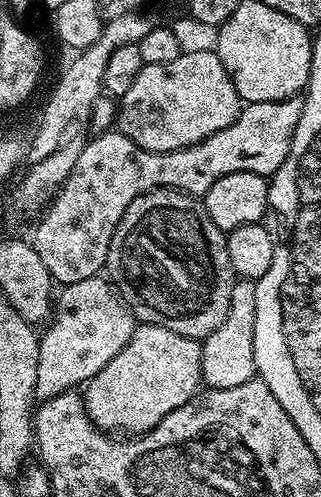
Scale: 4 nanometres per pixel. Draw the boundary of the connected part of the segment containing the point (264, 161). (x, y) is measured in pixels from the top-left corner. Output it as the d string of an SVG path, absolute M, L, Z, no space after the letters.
M300 97L250 103L241 106L239 117L226 129L218 129L201 143L166 153L142 149L115 129L93 134L78 153L72 171L51 196L48 212L41 217L36 232L30 235L33 249L57 284L97 278L105 270L114 229L130 201L157 187L203 197L218 177L232 171L275 175L290 153L303 108Z

